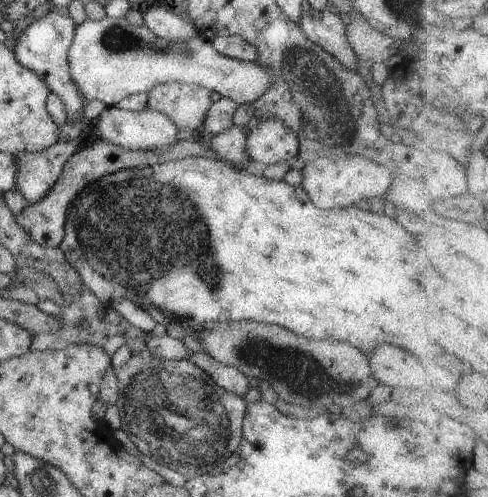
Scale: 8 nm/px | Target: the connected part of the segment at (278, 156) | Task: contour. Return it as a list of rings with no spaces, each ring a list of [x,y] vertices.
[[[262,118],[258,122],[253,122],[250,134],[246,136],[246,152],[251,160],[262,162],[267,166],[278,162],[293,162],[299,154],[300,141],[298,137],[280,118]]]

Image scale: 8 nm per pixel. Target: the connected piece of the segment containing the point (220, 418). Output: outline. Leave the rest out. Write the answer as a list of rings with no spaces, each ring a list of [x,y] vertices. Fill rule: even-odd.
[[[146,351],[132,354],[127,364],[116,366],[116,368],[114,367],[114,374],[116,374],[116,378],[119,380],[118,400],[116,404],[114,404],[116,406],[110,405],[110,414],[106,414],[106,420],[104,421],[110,422],[110,430],[123,430],[130,437],[130,440],[133,441],[137,450],[142,454],[150,455],[158,463],[178,471],[178,474],[183,474],[186,479],[209,473],[213,468],[216,468],[216,466],[225,467],[234,460],[242,440],[243,418],[244,414],[246,414],[247,402],[241,396],[232,394],[224,390],[221,386],[218,386],[205,370],[202,370],[190,361],[159,359]]]

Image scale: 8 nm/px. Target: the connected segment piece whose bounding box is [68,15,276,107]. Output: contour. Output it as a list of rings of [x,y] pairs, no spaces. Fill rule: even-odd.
[[[108,15],[100,21],[86,19],[75,26],[68,64],[70,76],[85,102],[98,100],[106,107],[116,107],[127,96],[147,93],[156,84],[169,82],[202,86],[239,104],[253,103],[264,96],[276,80],[258,63],[234,60],[220,54],[213,43],[202,36],[175,43],[156,36],[146,25],[136,26],[126,17]]]

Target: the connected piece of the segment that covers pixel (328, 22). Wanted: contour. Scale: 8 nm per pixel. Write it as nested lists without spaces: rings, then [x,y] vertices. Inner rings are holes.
[[[311,8],[301,14],[298,23],[308,39],[338,58],[348,70],[357,70],[359,57],[348,42],[346,19],[337,11],[328,8],[316,11]]]

